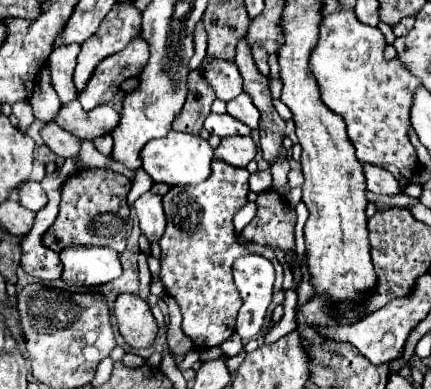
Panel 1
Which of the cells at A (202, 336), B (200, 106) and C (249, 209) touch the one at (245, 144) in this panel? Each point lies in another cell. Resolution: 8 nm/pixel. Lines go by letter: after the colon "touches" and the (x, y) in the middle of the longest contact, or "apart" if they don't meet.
A: touches (229, 163)
B: apart
C: apart

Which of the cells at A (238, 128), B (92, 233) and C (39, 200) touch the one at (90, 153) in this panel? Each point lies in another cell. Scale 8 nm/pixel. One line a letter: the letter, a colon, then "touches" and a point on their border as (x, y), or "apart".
A: apart
B: touches (110, 169)
C: apart

